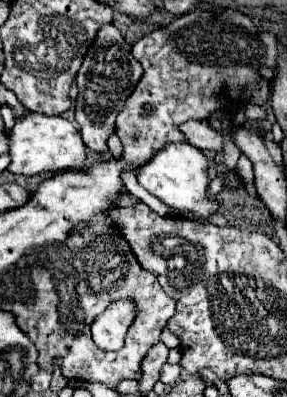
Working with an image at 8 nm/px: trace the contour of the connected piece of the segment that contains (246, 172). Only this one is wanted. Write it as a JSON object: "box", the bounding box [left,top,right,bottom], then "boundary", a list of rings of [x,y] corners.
{"box":[236,155,254,185],"boundary":[[[240,155],[240,159],[238,159],[238,165],[236,165],[236,175],[238,175],[238,179],[240,179],[242,183],[246,183],[246,185],[250,185],[250,183],[254,181],[252,163],[250,163],[250,159],[248,159],[246,155]]]}

